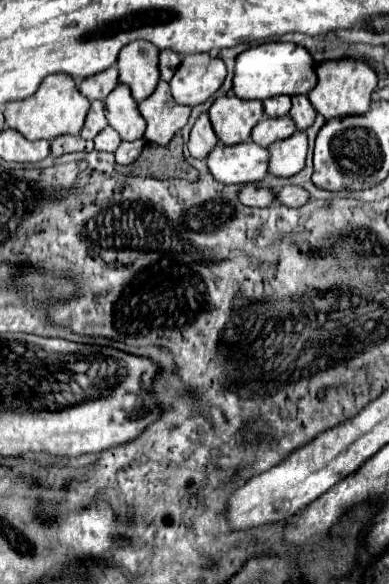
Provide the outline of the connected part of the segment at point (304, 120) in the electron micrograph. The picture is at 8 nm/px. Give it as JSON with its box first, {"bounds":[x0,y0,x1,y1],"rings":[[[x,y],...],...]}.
{"bounds":[290,95,316,131],"rings":[[[294,95],[292,97],[292,109],[290,109],[290,117],[294,119],[298,131],[306,131],[316,117],[316,109],[312,107],[312,103],[308,101],[306,95]]]}

